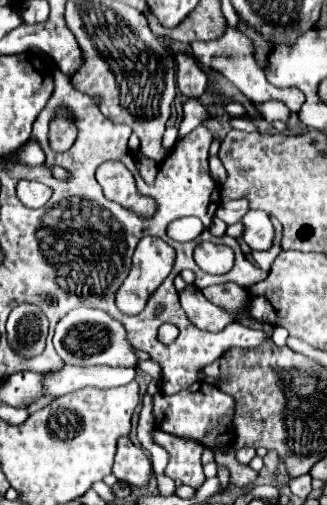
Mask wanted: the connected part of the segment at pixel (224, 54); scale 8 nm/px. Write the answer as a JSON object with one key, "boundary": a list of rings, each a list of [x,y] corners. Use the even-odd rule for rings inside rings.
{"boundary":[[[226,26],[226,32],[220,40],[212,40],[212,42],[198,42],[192,44],[192,52],[194,58],[198,60],[200,66],[218,70],[222,76],[226,76],[230,82],[234,82],[234,86],[248,98],[254,102],[264,102],[264,100],[282,100],[292,112],[298,112],[304,104],[304,92],[298,88],[274,88],[262,68],[258,66],[258,62],[254,60],[254,40],[250,36],[246,36],[244,32],[240,32],[240,28],[230,28]]]}

